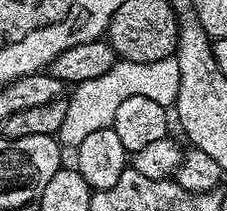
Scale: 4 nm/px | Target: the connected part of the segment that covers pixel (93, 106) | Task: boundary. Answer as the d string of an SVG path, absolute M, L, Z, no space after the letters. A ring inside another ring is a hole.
M173 55L148 63L132 63L119 59L105 75L98 76L97 79L82 81L73 87L74 92L72 98L70 94L67 99L66 115L56 135L57 139L63 147L81 147L88 141L91 133L111 126L120 104L133 96L149 97L159 106L173 107L180 84L178 62Z

